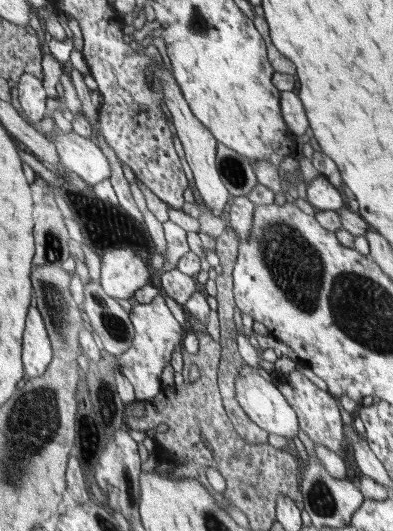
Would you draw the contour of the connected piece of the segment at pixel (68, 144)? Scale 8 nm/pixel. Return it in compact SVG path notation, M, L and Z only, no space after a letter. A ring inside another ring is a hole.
M57 127L53 134L53 142L61 155L62 169L78 174L90 186L111 181L112 164L93 137L81 137L75 132L66 134Z

